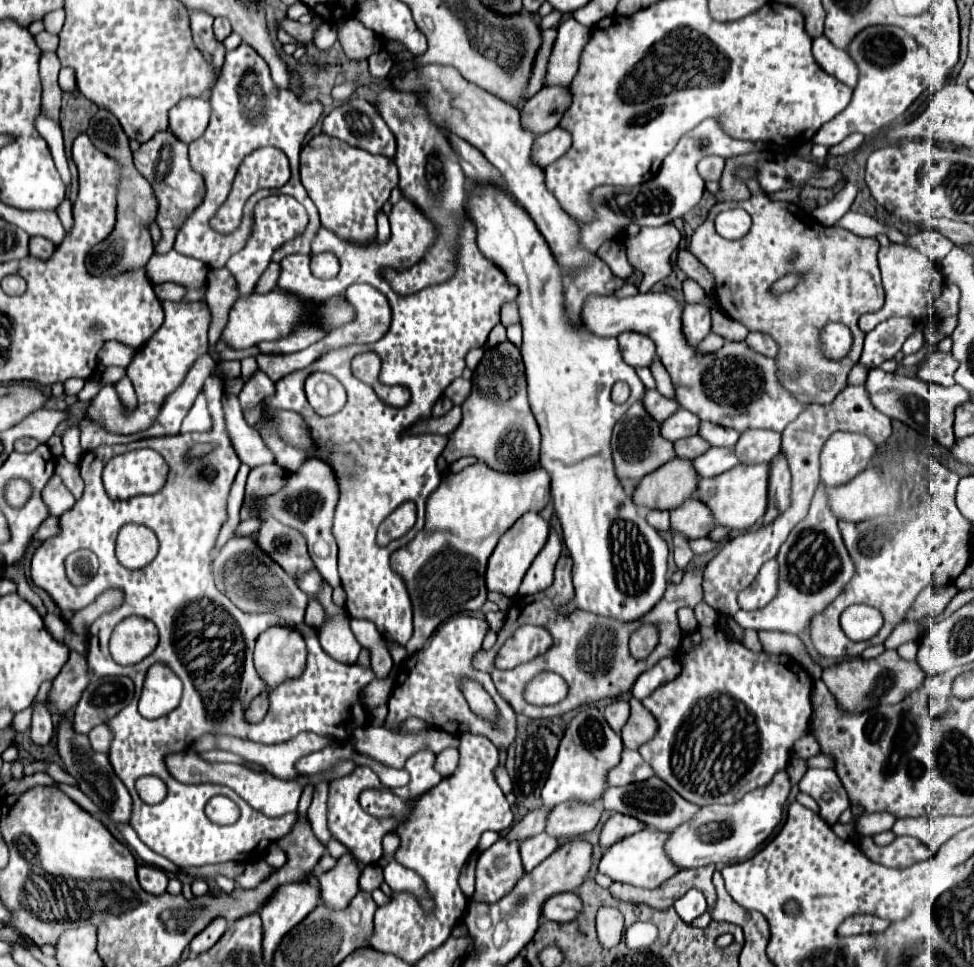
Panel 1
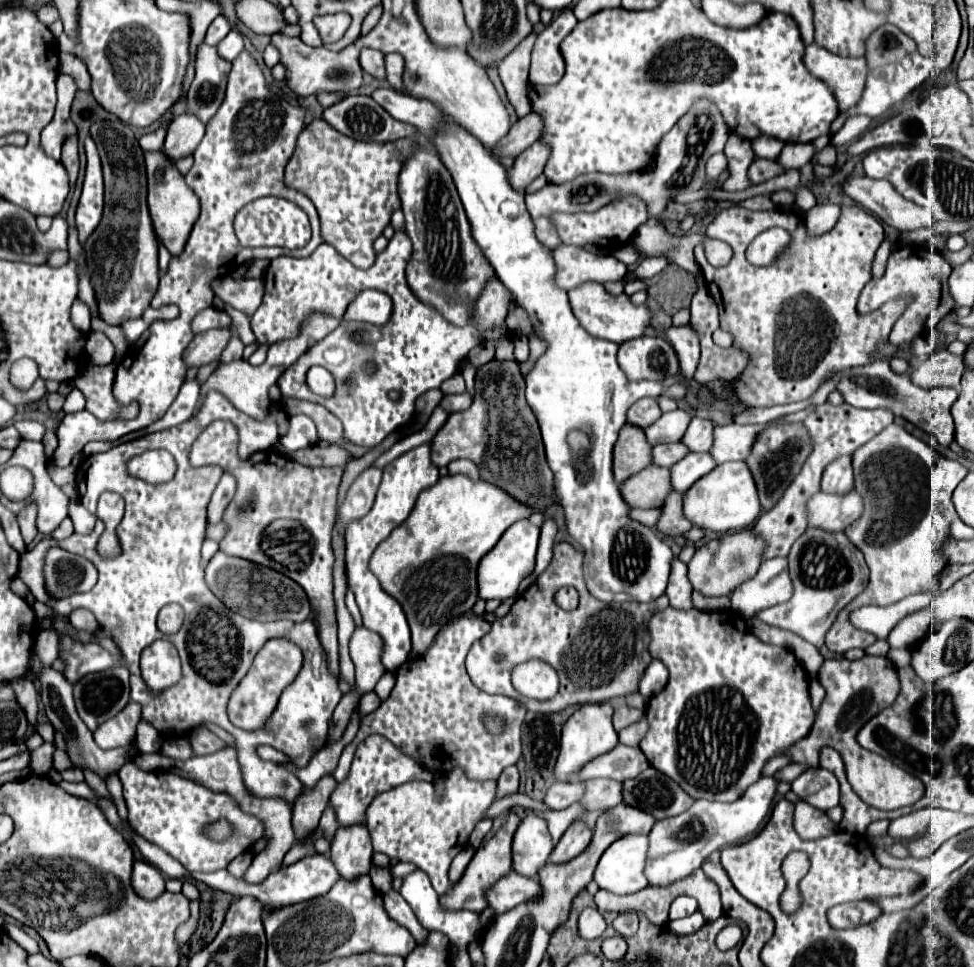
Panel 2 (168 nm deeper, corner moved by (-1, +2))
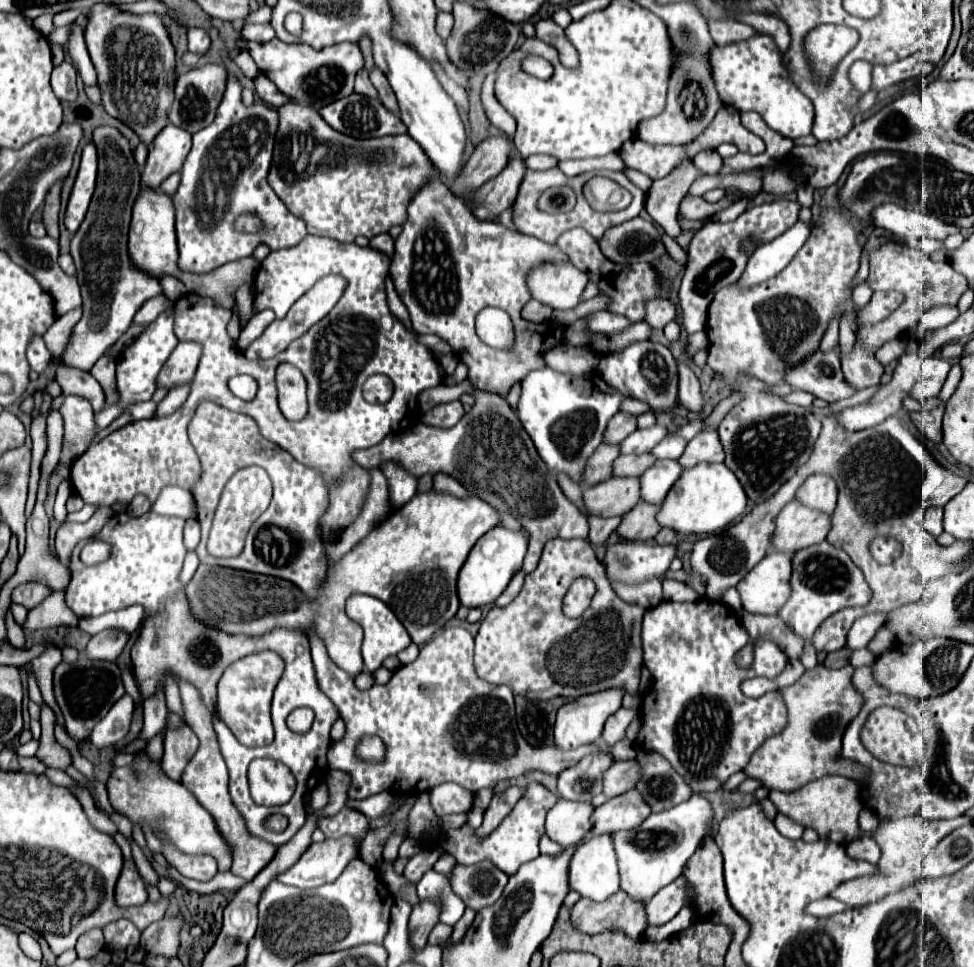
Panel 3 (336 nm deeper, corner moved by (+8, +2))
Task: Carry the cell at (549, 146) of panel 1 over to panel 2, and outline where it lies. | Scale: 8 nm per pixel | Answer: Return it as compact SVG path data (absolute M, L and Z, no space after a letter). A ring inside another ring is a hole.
M535 141L529 149L525 149L521 155L517 155L513 169L507 173L513 189L523 191L535 177L539 177L543 173L543 167L547 165L549 153L551 153L551 149L547 143Z

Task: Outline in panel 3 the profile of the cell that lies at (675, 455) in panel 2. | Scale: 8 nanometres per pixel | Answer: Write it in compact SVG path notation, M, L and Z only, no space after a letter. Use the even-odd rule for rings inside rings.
M644 453L644 455L620 455L616 459L616 465L612 465L612 475L614 477L638 477L654 461L656 459L648 453Z

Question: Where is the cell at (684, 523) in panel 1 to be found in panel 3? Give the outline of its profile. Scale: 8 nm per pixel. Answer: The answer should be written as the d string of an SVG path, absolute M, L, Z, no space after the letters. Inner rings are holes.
M638 503L628 515L622 515L624 521L620 521L620 529L616 529L618 537L628 541L650 541L660 531L660 525L654 519L658 509L658 505Z

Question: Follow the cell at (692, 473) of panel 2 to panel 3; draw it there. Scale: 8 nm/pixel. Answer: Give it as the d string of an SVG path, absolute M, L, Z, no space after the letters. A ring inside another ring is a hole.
M664 459L656 461L652 467L648 467L638 479L640 479L640 499L660 505L668 493L668 489L676 483L680 477L682 467L678 461Z

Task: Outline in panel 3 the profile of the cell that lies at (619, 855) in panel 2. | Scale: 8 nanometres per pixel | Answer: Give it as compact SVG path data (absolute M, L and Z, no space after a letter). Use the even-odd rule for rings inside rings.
M608 835L590 837L574 849L570 867L570 889L592 901L604 901L620 889L618 861Z

